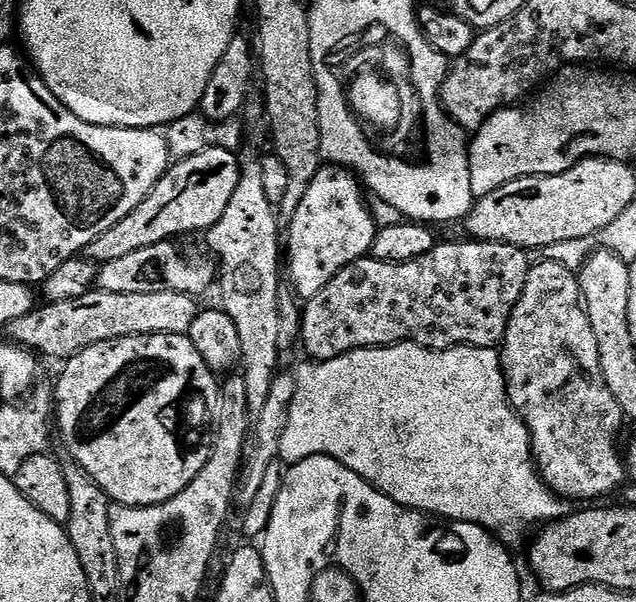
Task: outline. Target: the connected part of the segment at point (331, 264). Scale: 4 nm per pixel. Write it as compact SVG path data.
M324 164L319 167L305 200L289 219L291 231L285 234L285 270L291 273L290 285L300 299L317 296L333 276L349 264L368 257L375 239L377 221L363 199L364 187L350 170Z

